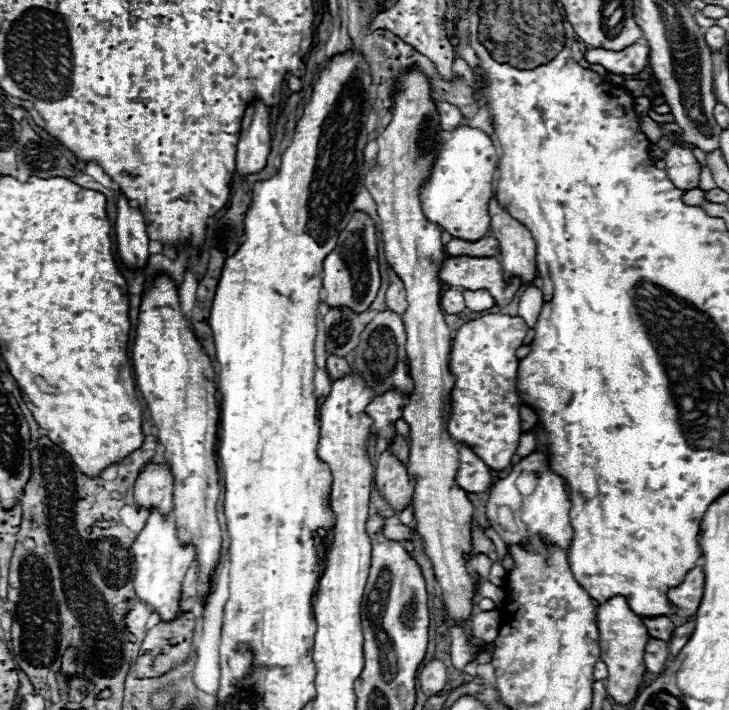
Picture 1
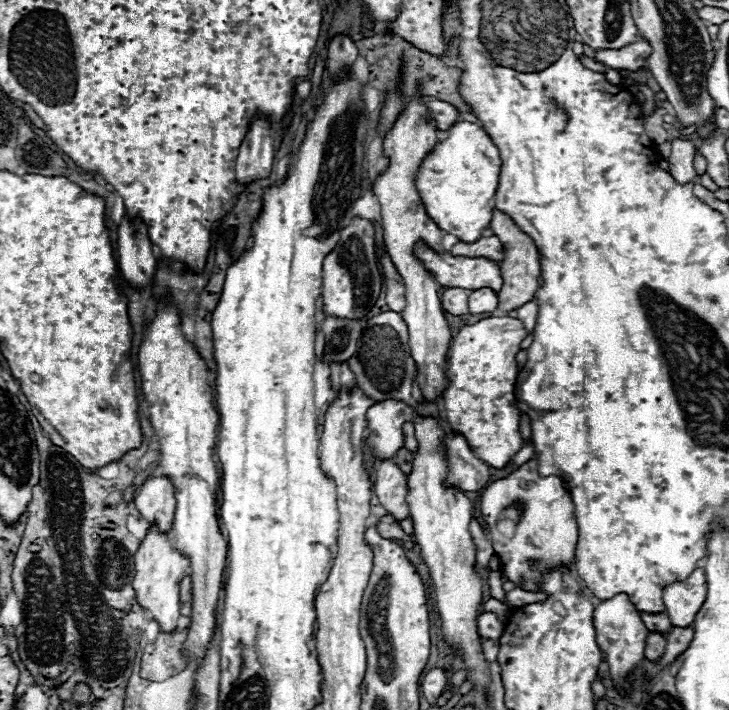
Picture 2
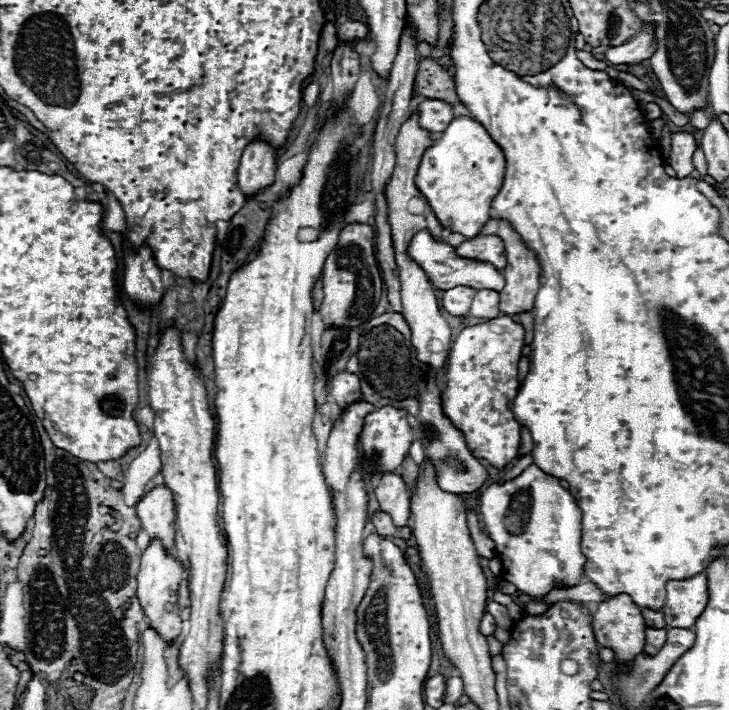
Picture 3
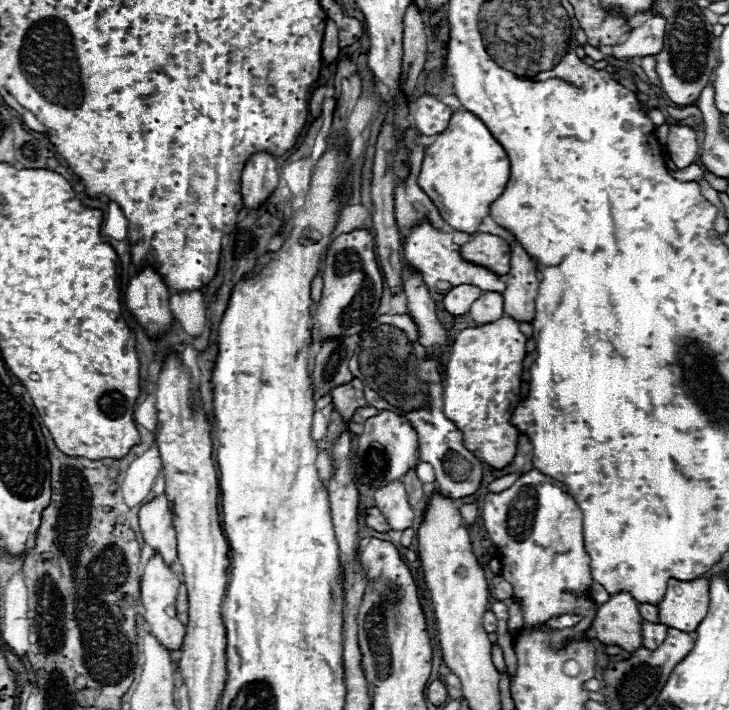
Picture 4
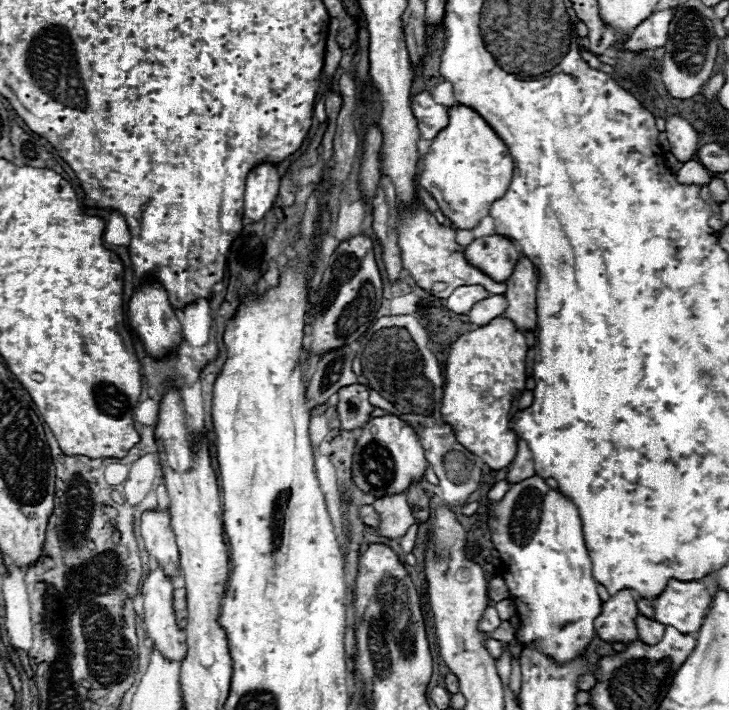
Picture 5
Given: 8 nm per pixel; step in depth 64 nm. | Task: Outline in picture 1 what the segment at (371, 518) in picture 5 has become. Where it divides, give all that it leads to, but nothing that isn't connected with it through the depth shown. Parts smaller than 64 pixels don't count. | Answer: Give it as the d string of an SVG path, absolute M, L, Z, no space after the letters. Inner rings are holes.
M392 516L392 518L386 518L384 520L384 528L382 528L382 534L388 538L388 540L412 540L414 536L414 530L400 524L398 516Z

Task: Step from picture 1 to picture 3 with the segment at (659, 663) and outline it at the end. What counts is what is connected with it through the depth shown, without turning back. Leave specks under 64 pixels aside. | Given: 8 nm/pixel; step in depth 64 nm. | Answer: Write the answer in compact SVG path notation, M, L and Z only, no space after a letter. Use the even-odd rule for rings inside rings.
M646 628L646 646L644 652L654 656L666 642L666 628Z

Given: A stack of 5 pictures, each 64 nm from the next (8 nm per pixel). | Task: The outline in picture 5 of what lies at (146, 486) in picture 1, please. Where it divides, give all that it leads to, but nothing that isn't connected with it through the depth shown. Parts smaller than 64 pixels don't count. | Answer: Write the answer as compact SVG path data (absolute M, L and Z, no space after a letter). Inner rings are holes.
M162 510L144 512L140 522L140 532L142 532L146 552L156 560L156 564L160 564L164 574L170 580L178 578L180 556L178 556L174 532L170 526L170 516Z

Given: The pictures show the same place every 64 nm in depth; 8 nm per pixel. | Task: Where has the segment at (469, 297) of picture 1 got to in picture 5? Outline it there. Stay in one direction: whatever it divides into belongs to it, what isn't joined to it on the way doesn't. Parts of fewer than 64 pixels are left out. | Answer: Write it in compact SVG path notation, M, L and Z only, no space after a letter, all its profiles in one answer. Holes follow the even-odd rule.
M492 294L492 296L488 296L486 300L480 300L478 304L472 306L472 310L468 312L468 320L470 320L470 324L474 324L474 326L484 326L484 324L488 324L490 320L502 316L504 310L506 310L506 306L508 306L508 302L506 302L504 296Z

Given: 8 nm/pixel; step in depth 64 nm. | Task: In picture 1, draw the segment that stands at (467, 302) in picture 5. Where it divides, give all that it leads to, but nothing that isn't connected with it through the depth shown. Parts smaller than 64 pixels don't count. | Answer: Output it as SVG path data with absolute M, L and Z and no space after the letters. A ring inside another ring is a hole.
M450 288L442 294L440 298L440 306L446 314L460 314L466 310L466 304L464 304L464 290L456 290L456 288Z

